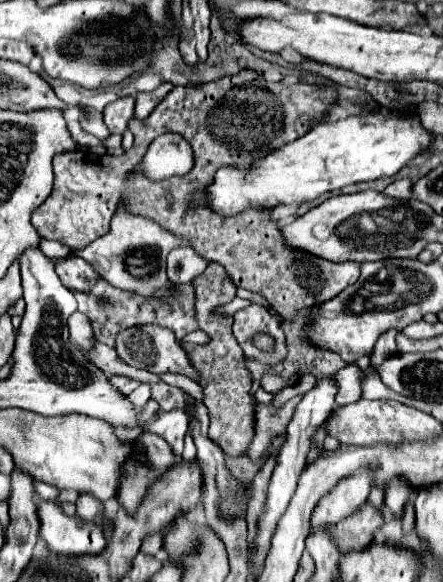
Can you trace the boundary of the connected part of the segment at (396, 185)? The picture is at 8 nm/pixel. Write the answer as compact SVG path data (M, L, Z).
M398 179L398 181L390 183L382 193L388 197L394 197L394 199L400 199L400 201L408 201L412 197L412 183L410 183L410 179Z

